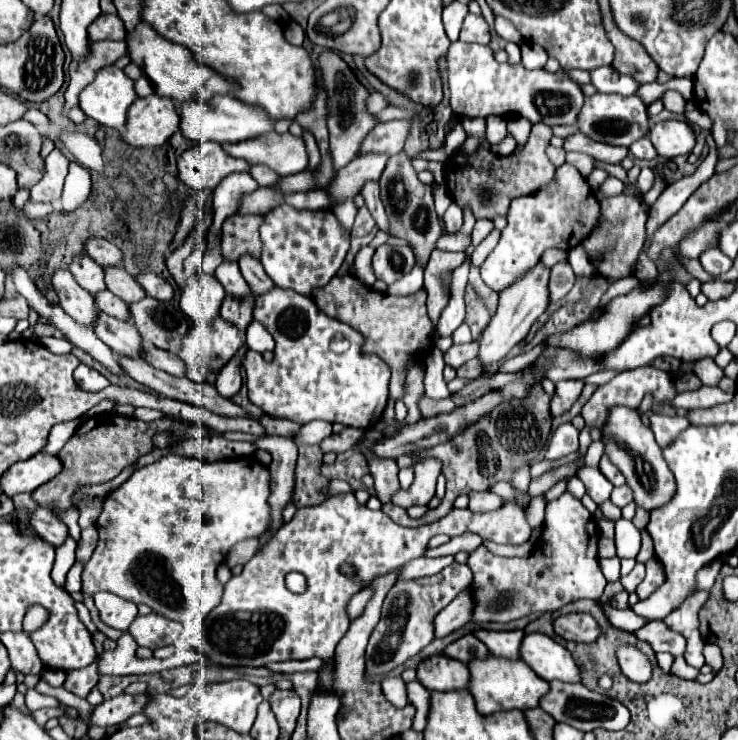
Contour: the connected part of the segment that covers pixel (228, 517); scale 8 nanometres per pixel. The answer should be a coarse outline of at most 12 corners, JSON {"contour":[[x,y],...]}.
{"contour":[[170,454],[104,498],[82,592],[204,620],[272,520],[254,456]]}

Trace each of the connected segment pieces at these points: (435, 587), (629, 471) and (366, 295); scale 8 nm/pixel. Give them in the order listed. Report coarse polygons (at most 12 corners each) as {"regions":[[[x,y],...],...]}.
{"regions":[[[466,564],[396,582],[366,648],[378,680],[432,642],[432,616],[472,582]],[[612,406],[604,454],[636,504],[654,510],[674,476],[638,410]],[[354,276],[312,292],[328,316],[366,336],[364,350],[404,370],[430,348],[426,290],[386,296]]]}

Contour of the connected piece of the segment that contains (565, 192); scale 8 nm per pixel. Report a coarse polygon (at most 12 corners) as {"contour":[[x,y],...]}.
{"contour":[[572,164],[514,198],[480,266],[500,292],[588,238],[598,200]]}

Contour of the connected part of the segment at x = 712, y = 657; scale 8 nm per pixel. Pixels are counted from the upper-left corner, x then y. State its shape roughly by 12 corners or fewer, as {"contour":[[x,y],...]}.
{"contour":[[716,644],[704,646],[706,664],[722,668],[722,654]]}

